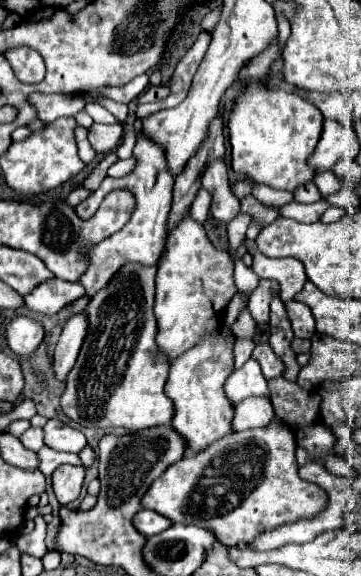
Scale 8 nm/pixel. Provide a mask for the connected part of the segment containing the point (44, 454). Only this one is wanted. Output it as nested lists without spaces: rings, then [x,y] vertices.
[[[43,446],[39,452],[39,470],[49,478],[51,474],[53,474],[53,470],[57,468],[57,466],[61,466],[61,464],[75,464],[75,466],[81,466],[81,460],[79,460],[79,456],[77,454],[61,454],[61,452],[57,452],[57,450],[53,450],[53,448],[47,448],[47,446]]]

